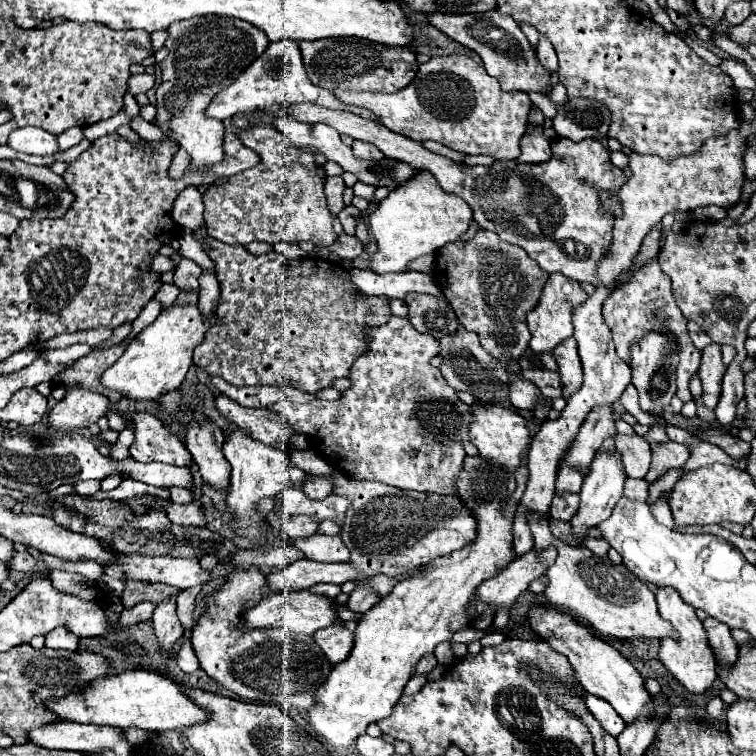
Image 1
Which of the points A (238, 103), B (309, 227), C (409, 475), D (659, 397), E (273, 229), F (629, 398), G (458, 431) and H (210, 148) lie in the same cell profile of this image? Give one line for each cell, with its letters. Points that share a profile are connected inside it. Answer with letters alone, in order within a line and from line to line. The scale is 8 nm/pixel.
A
B E
C G
D
F
H

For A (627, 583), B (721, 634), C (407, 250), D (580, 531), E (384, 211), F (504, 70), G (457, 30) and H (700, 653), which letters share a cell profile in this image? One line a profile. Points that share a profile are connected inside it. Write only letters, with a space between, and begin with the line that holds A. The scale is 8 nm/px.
A
B
C E
D
F G
H

